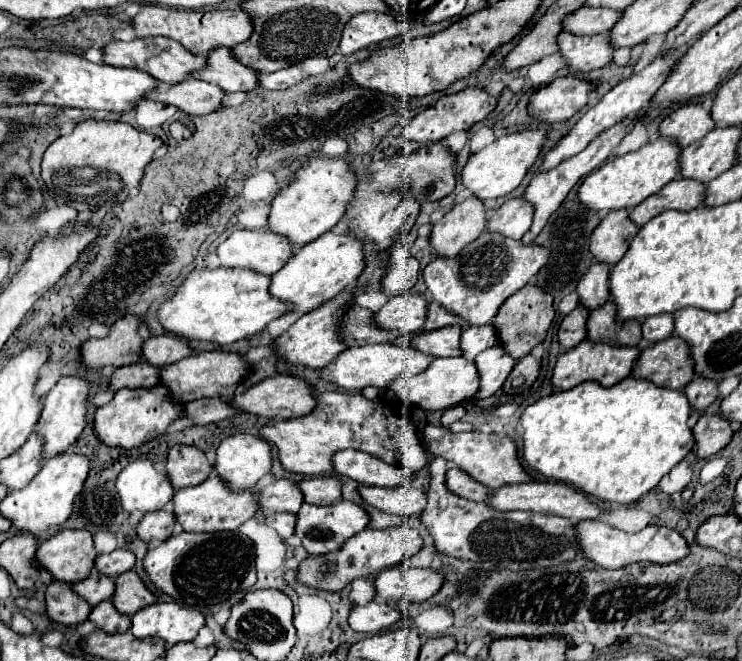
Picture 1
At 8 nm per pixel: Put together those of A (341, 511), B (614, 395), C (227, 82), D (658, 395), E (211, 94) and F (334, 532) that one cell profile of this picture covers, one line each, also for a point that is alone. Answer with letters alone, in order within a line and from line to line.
A F
B D
C
E

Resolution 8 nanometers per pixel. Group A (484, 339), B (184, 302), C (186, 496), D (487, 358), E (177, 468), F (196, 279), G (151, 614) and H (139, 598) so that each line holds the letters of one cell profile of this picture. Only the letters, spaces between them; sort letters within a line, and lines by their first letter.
A
B F
C
D
E
G
H

